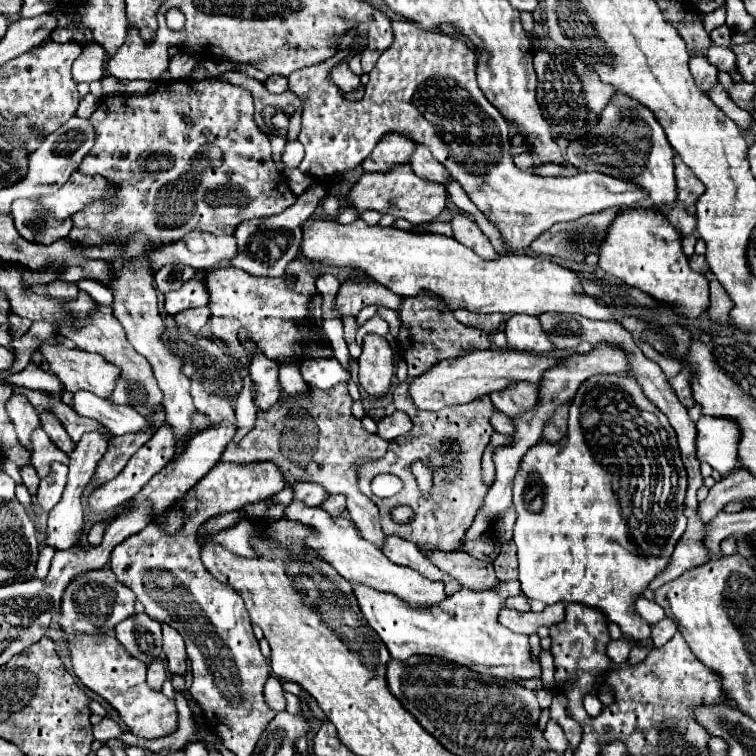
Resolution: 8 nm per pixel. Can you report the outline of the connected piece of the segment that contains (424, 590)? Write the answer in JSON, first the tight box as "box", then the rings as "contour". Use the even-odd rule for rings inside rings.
{"box":[286,501,448,609],"contour":[[[292,501],[286,507],[286,517],[288,519],[296,519],[300,523],[308,523],[312,525],[318,533],[308,537],[308,545],[312,549],[316,549],[322,559],[326,559],[344,579],[348,581],[356,581],[356,583],[364,583],[376,591],[382,593],[392,593],[400,599],[404,599],[410,607],[414,609],[430,609],[438,603],[442,603],[444,599],[448,599],[446,591],[444,591],[444,583],[442,581],[430,581],[426,577],[422,577],[418,571],[414,571],[408,565],[398,565],[392,563],[382,549],[378,549],[376,545],[372,545],[370,541],[366,541],[356,527],[352,527],[354,523],[350,519],[344,517],[330,517],[326,511],[318,509],[318,507],[306,507],[300,501]]]}

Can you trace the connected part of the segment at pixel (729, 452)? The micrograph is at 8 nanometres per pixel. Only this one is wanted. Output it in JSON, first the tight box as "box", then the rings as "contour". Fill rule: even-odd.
{"box":[696,415,740,473],"contour":[[[702,415],[696,423],[698,459],[712,465],[718,473],[730,473],[738,463],[740,425],[736,419]]]}

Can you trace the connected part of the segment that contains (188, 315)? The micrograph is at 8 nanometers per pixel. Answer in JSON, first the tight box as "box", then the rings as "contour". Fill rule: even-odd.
{"box":[174,307,210,333],"contour":[[[198,307],[198,309],[184,309],[180,313],[174,315],[174,321],[178,325],[184,325],[188,327],[190,331],[198,333],[204,329],[204,325],[208,323],[210,319],[210,307]]]}

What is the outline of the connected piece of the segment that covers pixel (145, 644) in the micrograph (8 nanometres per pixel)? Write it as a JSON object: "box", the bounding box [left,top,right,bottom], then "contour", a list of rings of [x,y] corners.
{"box":[116,613,162,665],"contour":[[[136,613],[132,619],[116,625],[116,639],[126,647],[126,651],[150,665],[162,655],[162,633],[160,623],[150,619],[146,613]]]}

